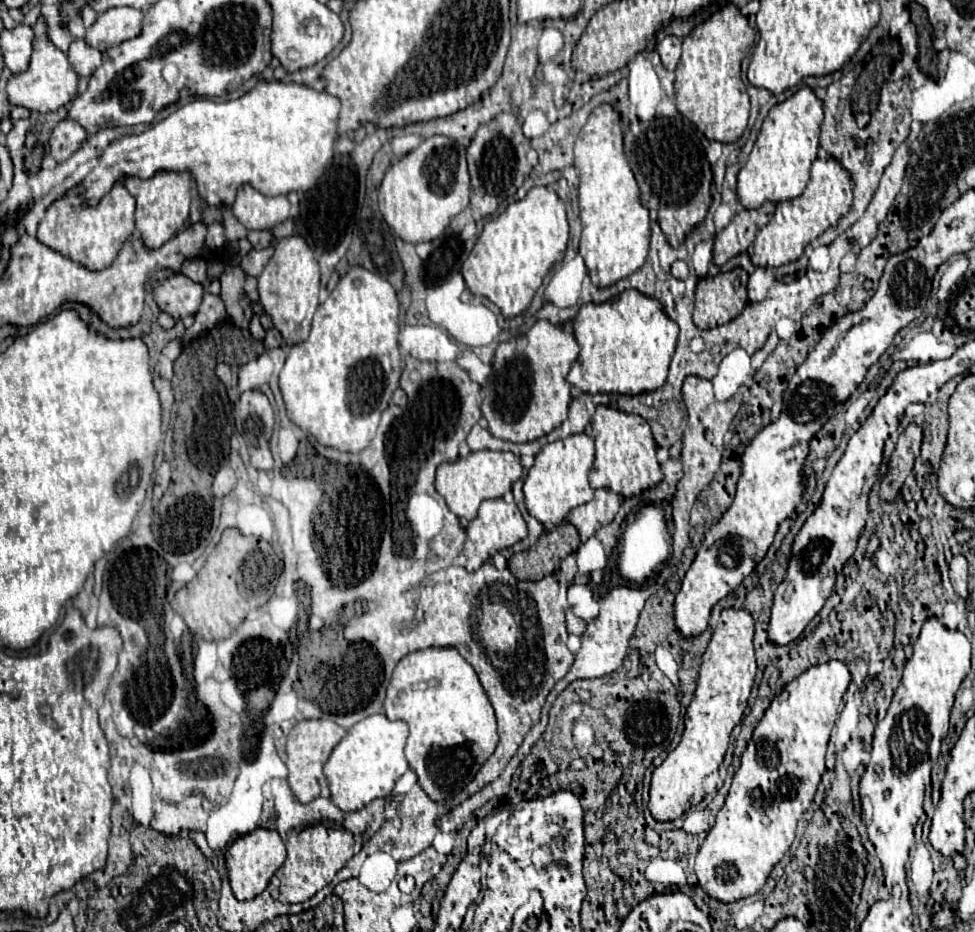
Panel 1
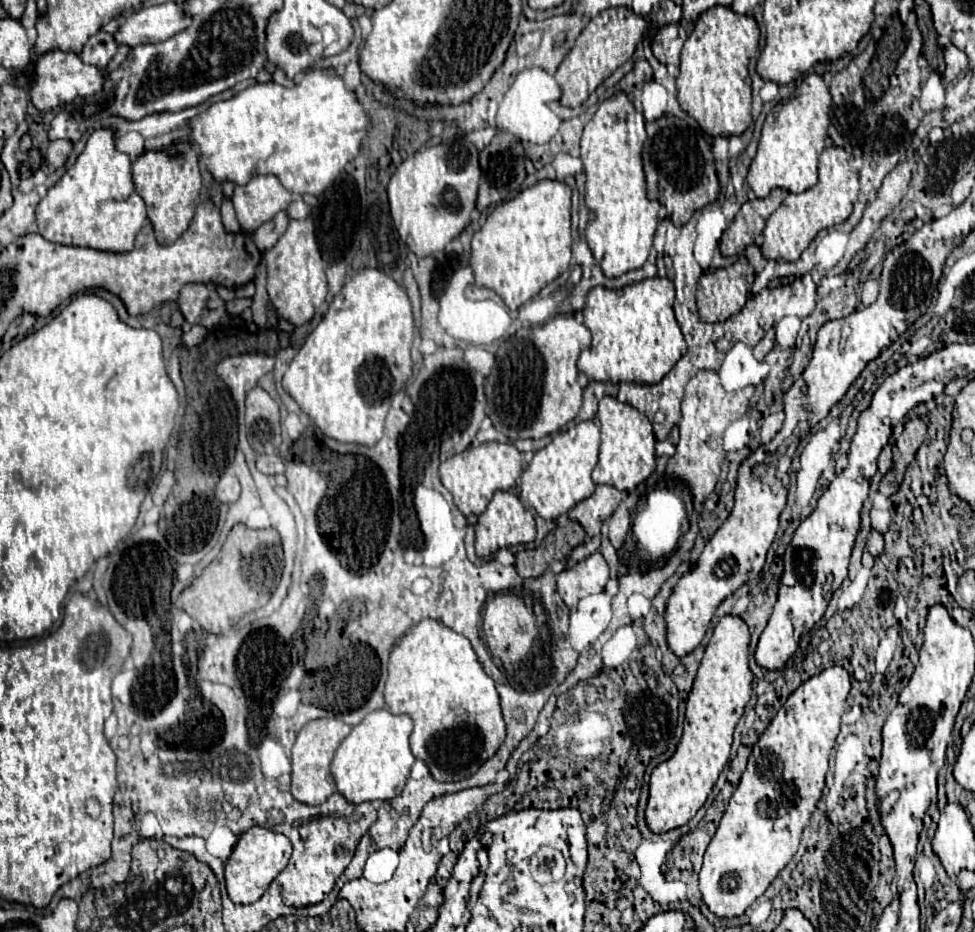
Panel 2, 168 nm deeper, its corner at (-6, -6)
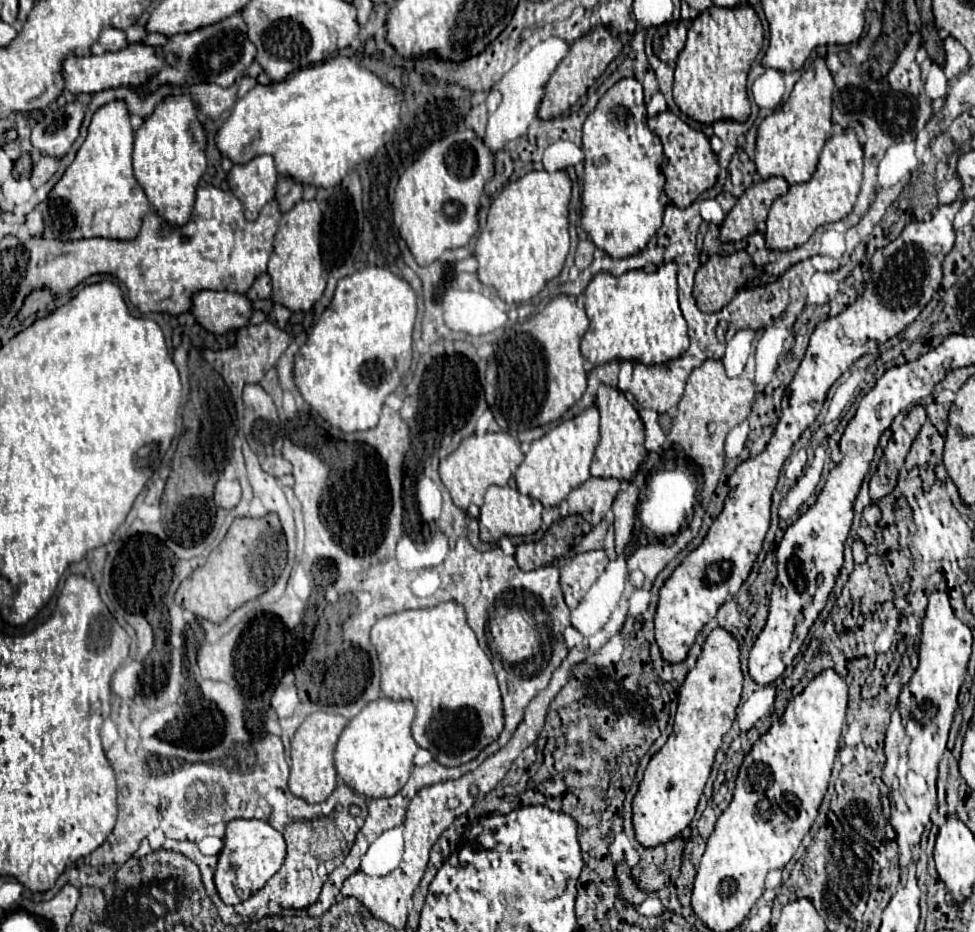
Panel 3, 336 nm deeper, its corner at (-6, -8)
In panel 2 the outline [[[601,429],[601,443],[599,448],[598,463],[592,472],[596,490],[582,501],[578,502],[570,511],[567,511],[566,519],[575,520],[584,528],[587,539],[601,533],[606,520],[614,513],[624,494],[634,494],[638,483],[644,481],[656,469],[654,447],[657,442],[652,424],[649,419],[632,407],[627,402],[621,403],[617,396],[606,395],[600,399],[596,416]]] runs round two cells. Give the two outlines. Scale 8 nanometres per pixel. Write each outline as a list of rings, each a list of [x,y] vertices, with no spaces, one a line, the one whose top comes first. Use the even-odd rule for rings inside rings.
[[[606,395],[600,399],[596,416],[601,429],[598,463],[592,472],[597,485],[612,485],[624,494],[634,494],[638,483],[644,481],[656,469],[654,447],[657,442],[649,419],[627,402],[621,403],[617,396]]]
[[[597,485],[594,493],[578,502],[570,511],[566,519],[575,520],[584,528],[587,539],[601,533],[606,520],[614,513],[624,493],[612,485]]]

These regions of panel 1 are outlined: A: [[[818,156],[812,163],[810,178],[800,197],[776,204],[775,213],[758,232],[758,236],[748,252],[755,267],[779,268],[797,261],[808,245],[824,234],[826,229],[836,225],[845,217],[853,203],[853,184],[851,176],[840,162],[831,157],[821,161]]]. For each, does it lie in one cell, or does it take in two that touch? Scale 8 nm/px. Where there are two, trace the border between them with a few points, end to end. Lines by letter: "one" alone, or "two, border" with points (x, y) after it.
A: one

